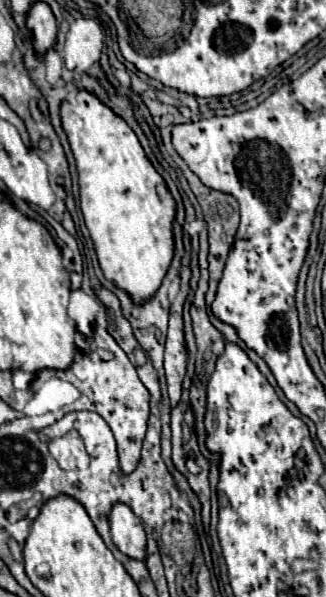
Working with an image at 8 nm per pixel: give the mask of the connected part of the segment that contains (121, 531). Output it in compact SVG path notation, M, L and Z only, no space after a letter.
M115 504L109 514L109 522L115 546L129 558L143 562L147 558L147 536L143 522L127 504Z

